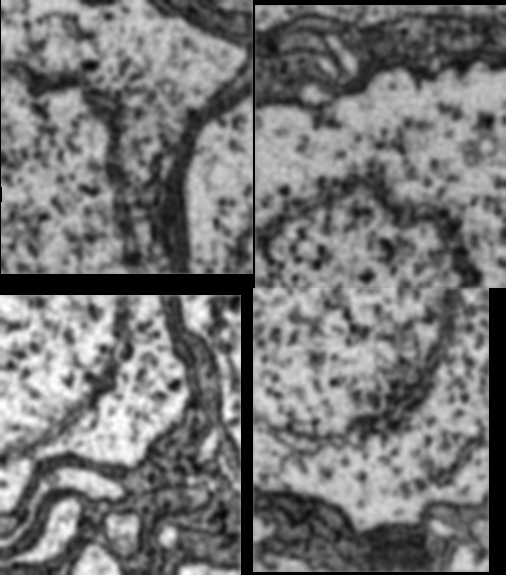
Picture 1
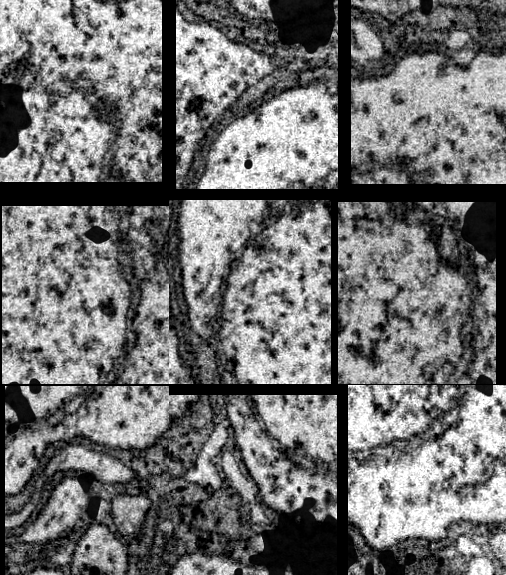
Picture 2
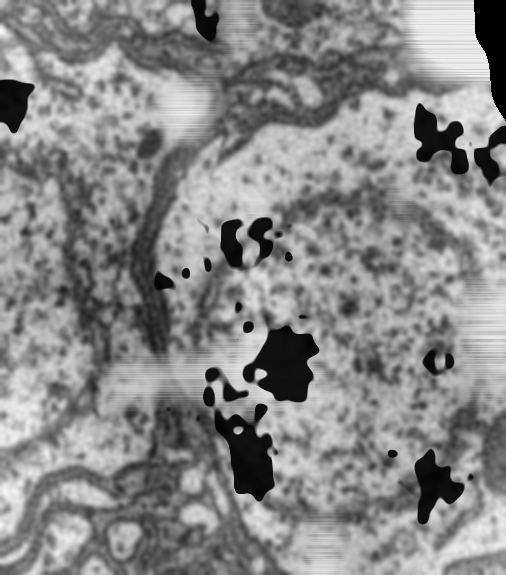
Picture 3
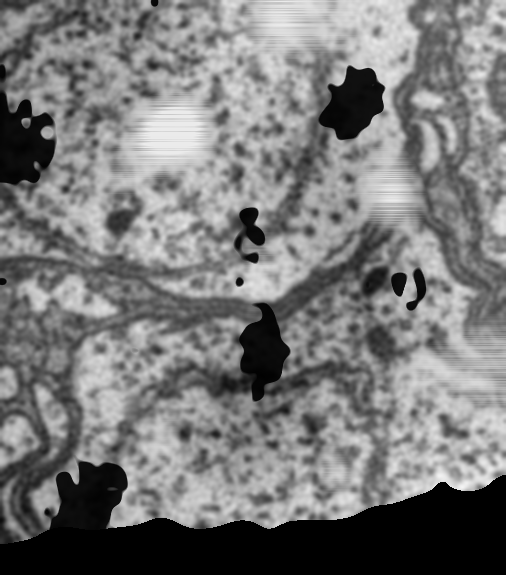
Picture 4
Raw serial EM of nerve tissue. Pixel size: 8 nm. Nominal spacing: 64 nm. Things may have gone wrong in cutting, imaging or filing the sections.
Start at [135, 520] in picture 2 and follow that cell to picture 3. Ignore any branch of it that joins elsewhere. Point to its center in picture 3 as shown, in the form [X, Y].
[122, 538]

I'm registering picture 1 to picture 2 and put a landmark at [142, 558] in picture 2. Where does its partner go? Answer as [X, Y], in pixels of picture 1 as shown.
[134, 571]

